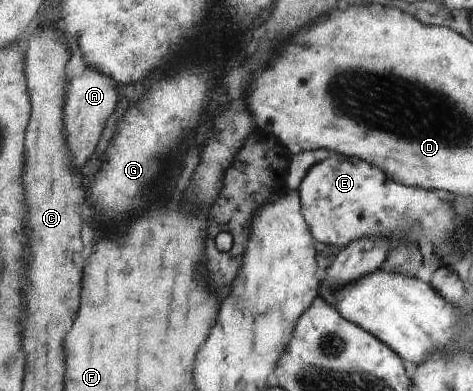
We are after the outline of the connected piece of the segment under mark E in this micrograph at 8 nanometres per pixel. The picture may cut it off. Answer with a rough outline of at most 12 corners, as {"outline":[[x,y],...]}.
{"outline":[[336,152],[298,192],[320,244],[363,237],[443,247],[457,228],[433,190]]}

